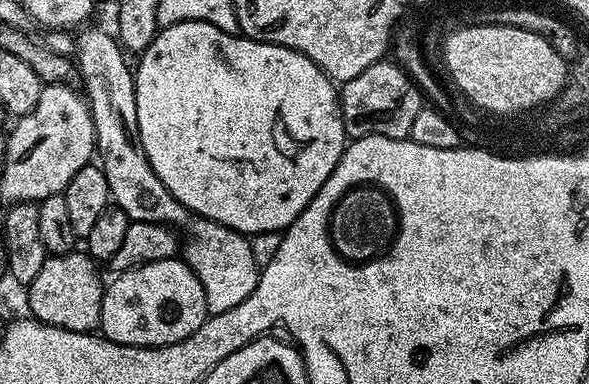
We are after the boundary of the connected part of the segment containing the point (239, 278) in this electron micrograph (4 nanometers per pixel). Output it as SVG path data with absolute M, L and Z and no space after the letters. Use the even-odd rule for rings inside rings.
M88 31L84 36L79 36L78 73L84 77L85 88L83 87L83 90L86 92L88 108L92 111L92 120L96 129L98 163L106 173L106 185L110 185L110 193L112 194L111 202L115 206L121 207L128 215L129 220L132 221L150 221L151 223L167 223L169 225L185 222L184 227L188 230L189 239L183 240L182 258L190 270L196 274L198 281L202 281L202 289L206 293L208 314L226 313L230 309L234 309L234 305L242 305L242 301L246 301L246 297L250 297L250 293L254 293L260 280L262 268L254 261L249 236L209 219L190 217L188 208L181 205L172 196L170 189L166 189L166 185L162 185L162 181L154 173L154 169L144 152L144 147L140 144L136 76L130 65L128 68L127 58L129 59L129 56L124 47L112 35L110 37L104 31Z

